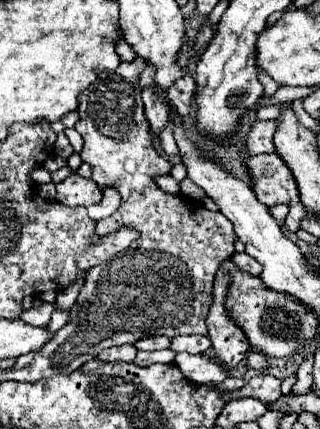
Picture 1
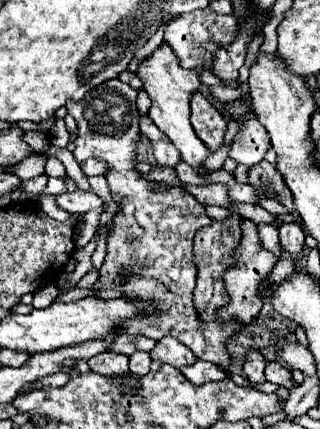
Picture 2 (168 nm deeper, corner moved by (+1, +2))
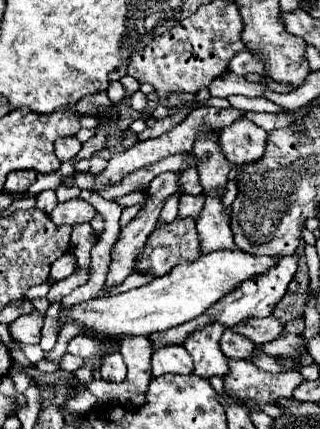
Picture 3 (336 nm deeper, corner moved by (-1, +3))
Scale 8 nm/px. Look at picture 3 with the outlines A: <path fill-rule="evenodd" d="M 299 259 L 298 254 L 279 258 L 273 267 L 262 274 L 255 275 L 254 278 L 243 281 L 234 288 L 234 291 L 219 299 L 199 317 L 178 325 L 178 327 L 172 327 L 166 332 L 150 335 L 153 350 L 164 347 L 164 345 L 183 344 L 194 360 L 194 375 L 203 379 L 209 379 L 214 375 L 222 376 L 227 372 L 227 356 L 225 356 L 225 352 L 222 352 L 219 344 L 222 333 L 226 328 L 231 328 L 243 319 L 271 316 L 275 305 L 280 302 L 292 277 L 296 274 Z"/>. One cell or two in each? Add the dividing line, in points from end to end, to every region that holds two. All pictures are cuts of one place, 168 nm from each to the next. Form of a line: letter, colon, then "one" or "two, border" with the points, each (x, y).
A: two, border (226, 327), (218, 320), (213, 320), (192, 330), (185, 337), (183, 343)

